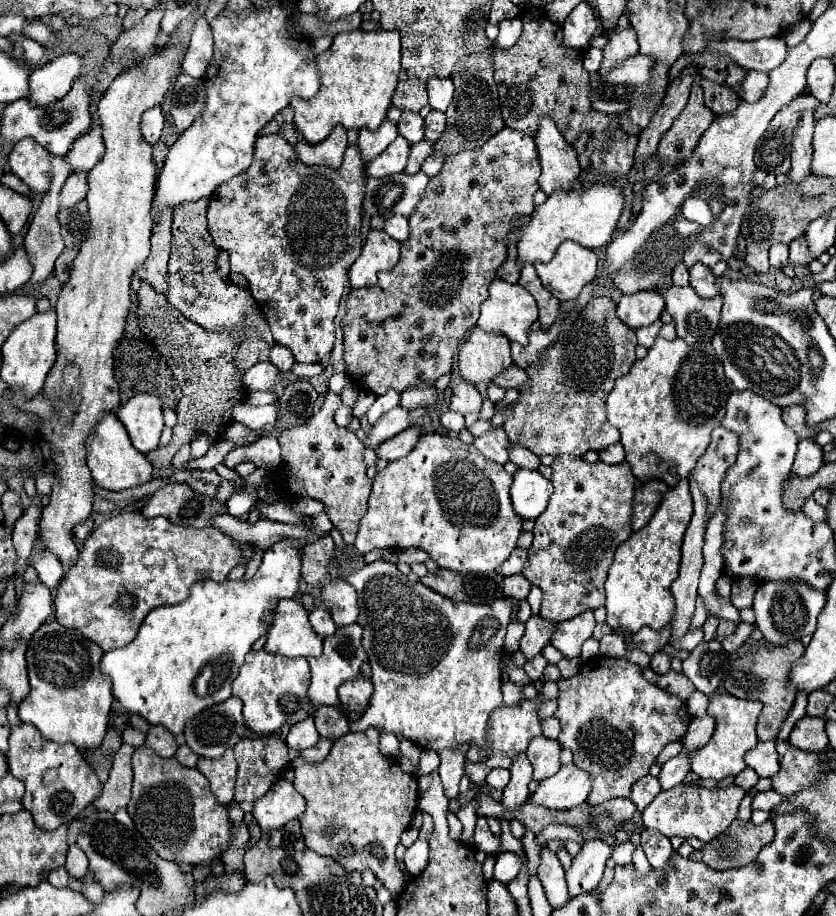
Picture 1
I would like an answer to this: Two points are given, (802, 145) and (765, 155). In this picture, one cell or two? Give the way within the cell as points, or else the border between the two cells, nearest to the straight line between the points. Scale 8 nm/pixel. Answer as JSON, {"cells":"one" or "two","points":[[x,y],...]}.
{"cells":"two","points":[[787,175],[791,170],[791,145],[795,127],[798,125],[800,116],[803,114],[803,111],[815,111]]}

